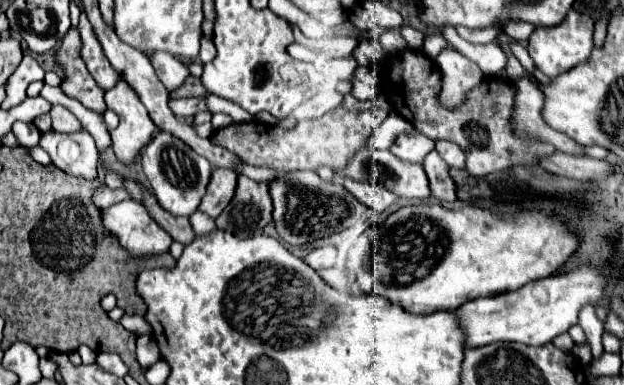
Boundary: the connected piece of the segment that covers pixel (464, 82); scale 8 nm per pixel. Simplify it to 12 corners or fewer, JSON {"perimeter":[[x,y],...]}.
{"perimeter":[[441,51],[439,101],[457,109],[483,81],[459,51]]}

